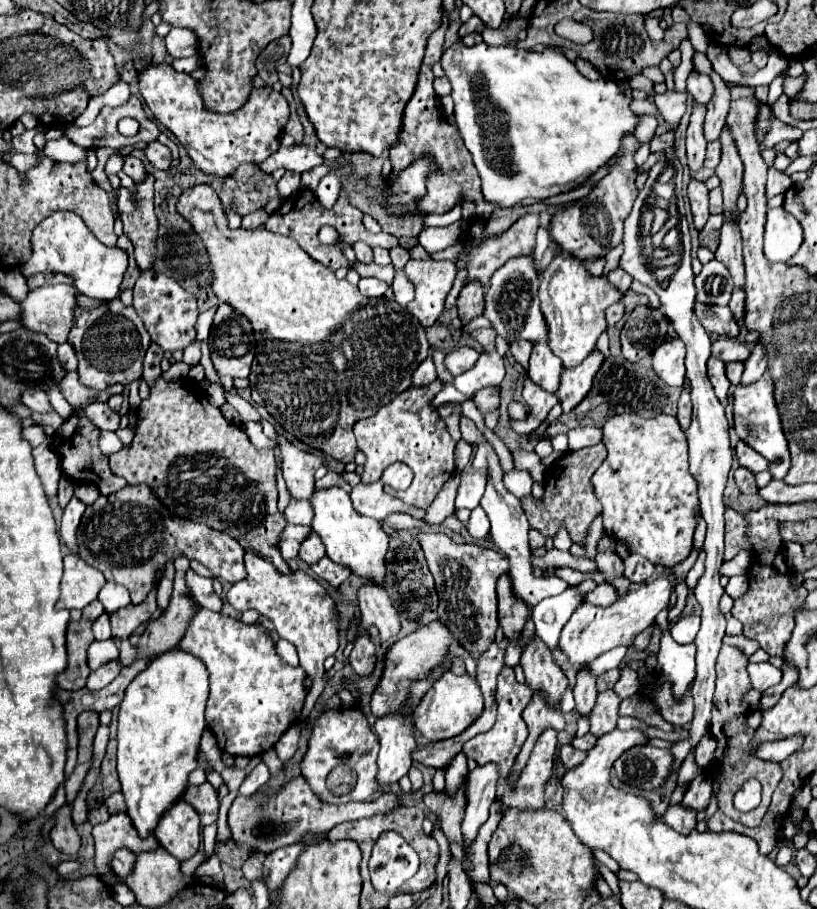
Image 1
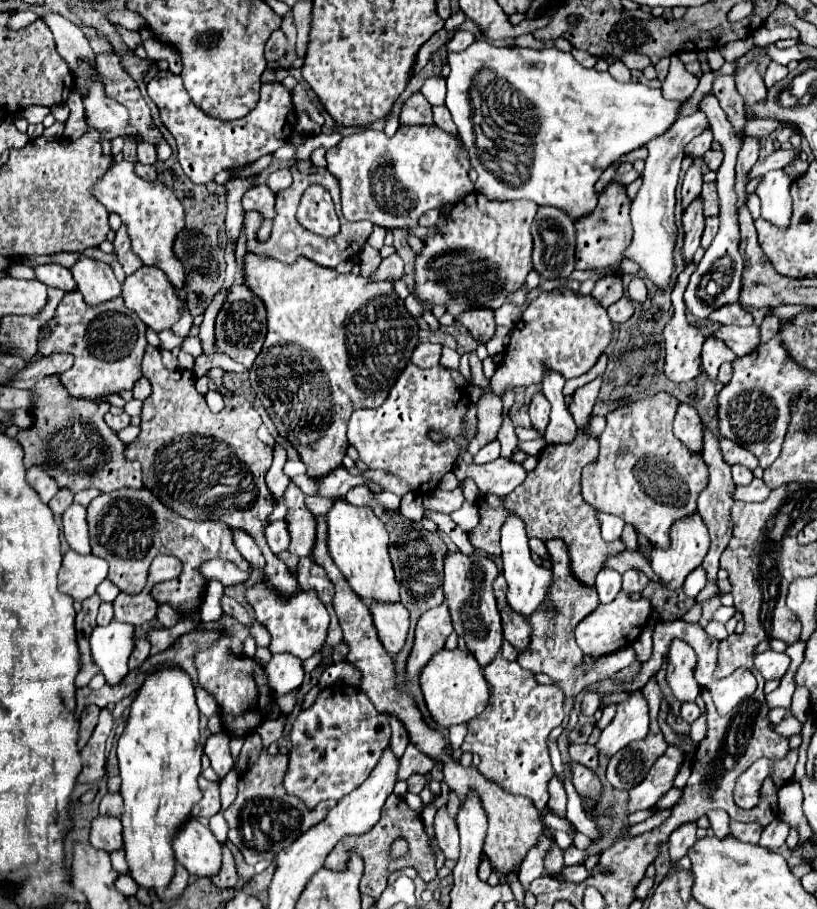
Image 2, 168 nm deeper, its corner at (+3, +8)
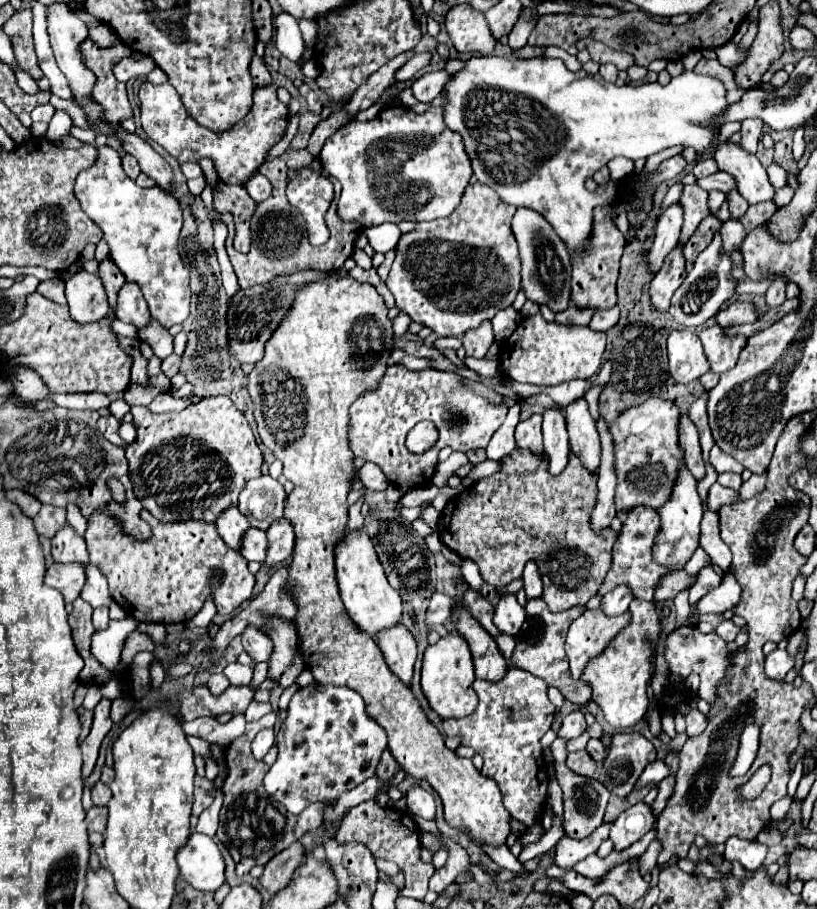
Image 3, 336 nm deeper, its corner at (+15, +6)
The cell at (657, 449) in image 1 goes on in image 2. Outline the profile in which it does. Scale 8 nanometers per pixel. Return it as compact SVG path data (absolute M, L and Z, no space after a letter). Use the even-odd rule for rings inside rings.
M661 392L653 398L631 402L607 414L607 428L599 436L599 456L593 464L587 464L583 468L581 476L581 492L593 508L619 516L627 524L633 524L637 534L647 538L655 548L669 548L671 526L677 520L689 518L697 512L697 496L705 488L709 478L703 456L689 452L689 448L685 448L685 444L681 444L681 440L677 440L677 436L673 434L673 418L677 406L677 398Z

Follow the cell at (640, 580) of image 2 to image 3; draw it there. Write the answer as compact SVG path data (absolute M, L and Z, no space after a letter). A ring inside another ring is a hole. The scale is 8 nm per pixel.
M617 586L613 592L603 596L601 610L605 612L605 616L619 616L629 608L631 600L633 600L633 594L625 590L625 586Z

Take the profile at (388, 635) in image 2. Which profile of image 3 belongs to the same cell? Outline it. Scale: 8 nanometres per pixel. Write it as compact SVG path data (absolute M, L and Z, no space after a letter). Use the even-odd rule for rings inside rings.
M403 624L383 630L379 636L379 648L381 648L391 672L395 676L399 676L399 680L403 684L411 686L413 664L417 658L417 644L415 644L411 632Z

